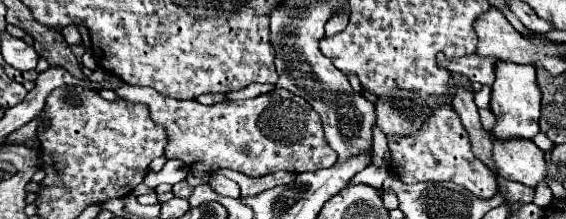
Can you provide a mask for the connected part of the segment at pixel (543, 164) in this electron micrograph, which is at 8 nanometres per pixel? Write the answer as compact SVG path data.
M494 139L494 161L504 179L536 187L542 179L550 179L546 153L528 139Z

